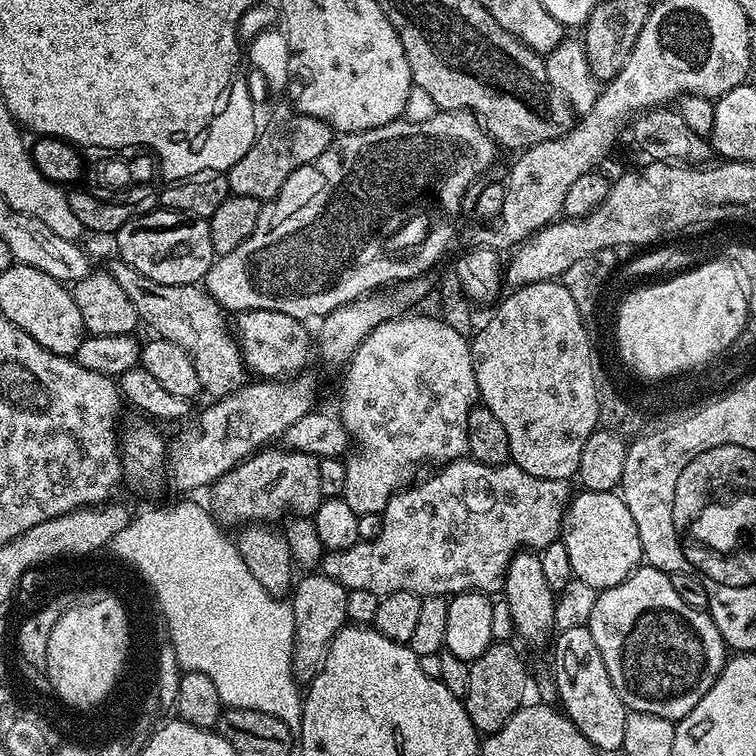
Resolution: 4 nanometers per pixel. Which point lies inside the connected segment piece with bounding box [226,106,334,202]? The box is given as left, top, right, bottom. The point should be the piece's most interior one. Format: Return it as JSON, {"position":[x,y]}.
{"position":[289,139]}

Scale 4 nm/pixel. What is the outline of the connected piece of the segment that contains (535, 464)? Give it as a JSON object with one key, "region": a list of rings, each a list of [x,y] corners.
{"region":[[[559,279],[512,288],[509,293],[495,305],[496,313],[481,326],[480,333],[470,340],[478,400],[502,422],[506,438],[510,438],[511,463],[526,470],[526,474],[534,474],[534,478],[571,481],[580,470],[582,446],[600,423],[598,392],[590,368],[590,338],[577,317],[574,297]]]}

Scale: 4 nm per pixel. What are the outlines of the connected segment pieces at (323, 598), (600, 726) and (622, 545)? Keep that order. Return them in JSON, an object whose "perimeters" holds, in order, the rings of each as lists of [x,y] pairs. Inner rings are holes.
{"perimeters":[[[[304,574],[295,581],[290,592],[290,603],[294,614],[294,651],[292,651],[292,670],[297,681],[308,682],[316,675],[324,663],[324,655],[332,639],[345,627],[346,598],[349,591],[334,578],[323,574]],[[316,575],[316,576],[312,576]]],[[[587,626],[574,630],[559,630],[555,633],[556,645],[552,648],[552,672],[556,683],[559,707],[565,716],[578,726],[578,730],[601,753],[619,753],[626,738],[626,718],[629,709],[625,708],[610,674],[606,674],[606,662],[594,642]]],[[[580,490],[568,501],[564,512],[562,539],[566,554],[570,554],[573,577],[597,590],[613,588],[641,567],[644,560],[638,526],[626,506],[624,497],[616,492],[590,492]]]]}

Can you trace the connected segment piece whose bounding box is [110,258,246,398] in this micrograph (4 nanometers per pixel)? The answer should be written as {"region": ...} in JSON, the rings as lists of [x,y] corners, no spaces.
{"region":[[[113,260],[110,273],[129,296],[141,325],[145,329],[148,327],[159,339],[174,342],[174,346],[182,346],[182,350],[190,354],[190,362],[194,362],[198,382],[205,393],[208,391],[212,398],[219,398],[244,387],[246,369],[237,345],[230,339],[229,333],[228,336],[224,333],[225,313],[203,287],[195,284],[159,284],[146,278],[146,274],[138,274],[138,270],[134,270],[134,266],[125,260]]]}

